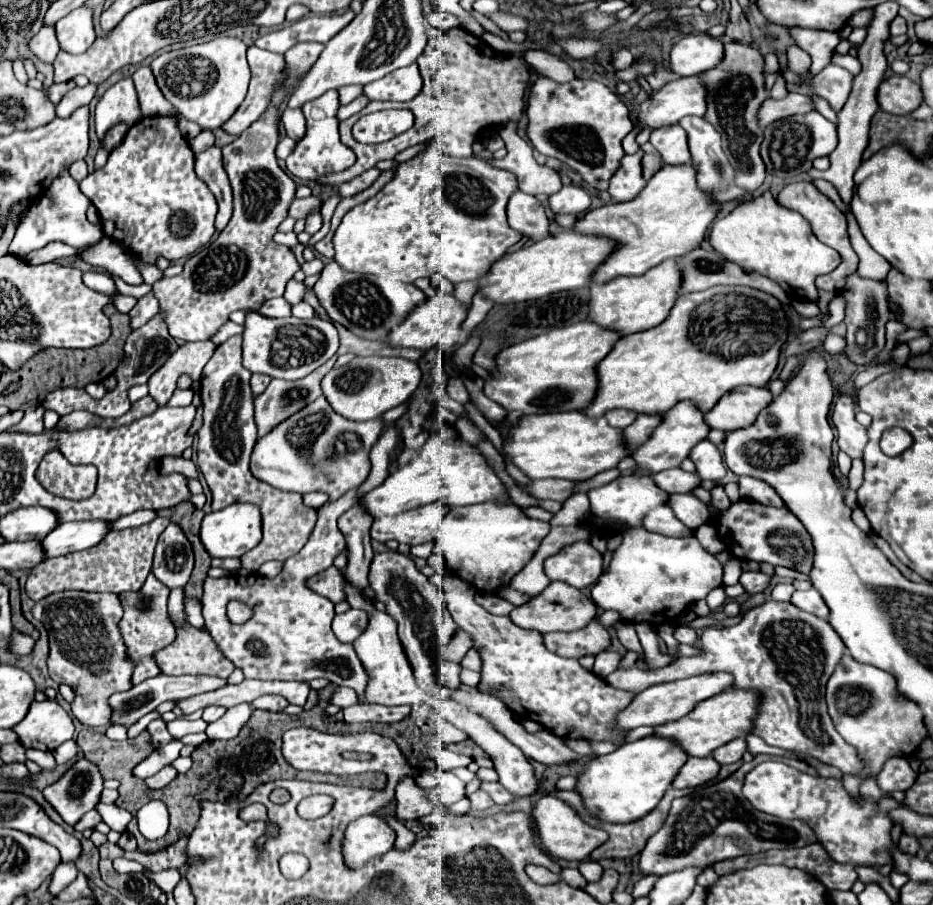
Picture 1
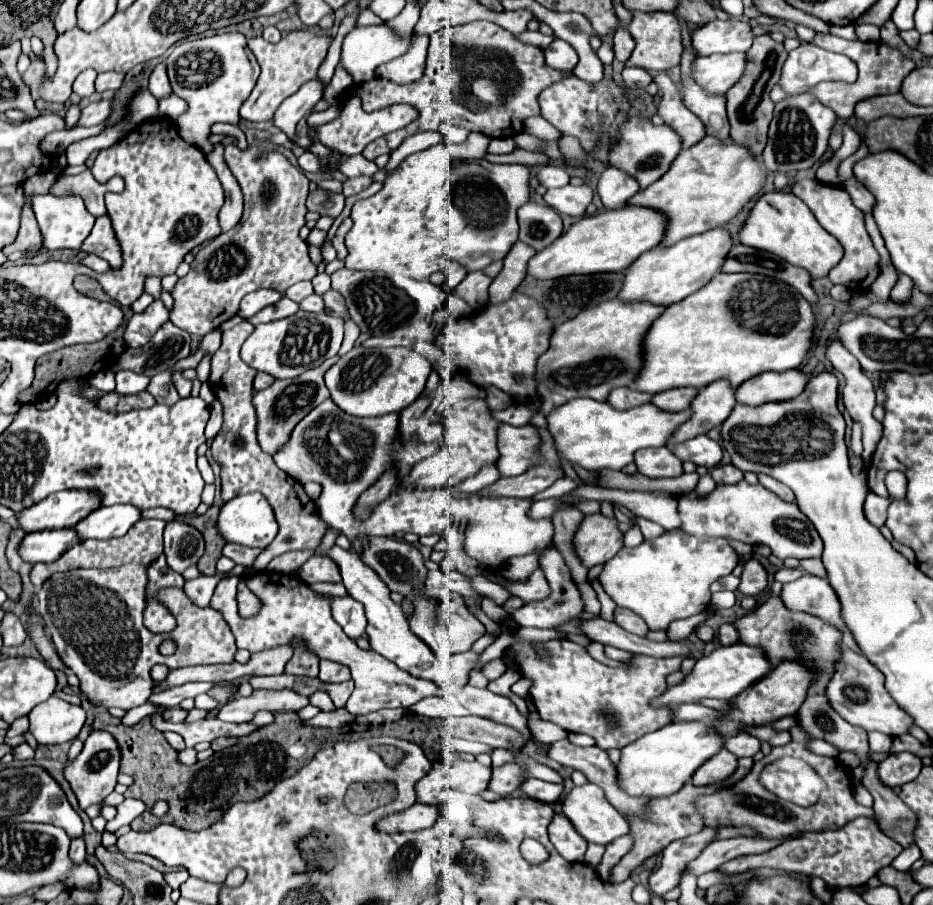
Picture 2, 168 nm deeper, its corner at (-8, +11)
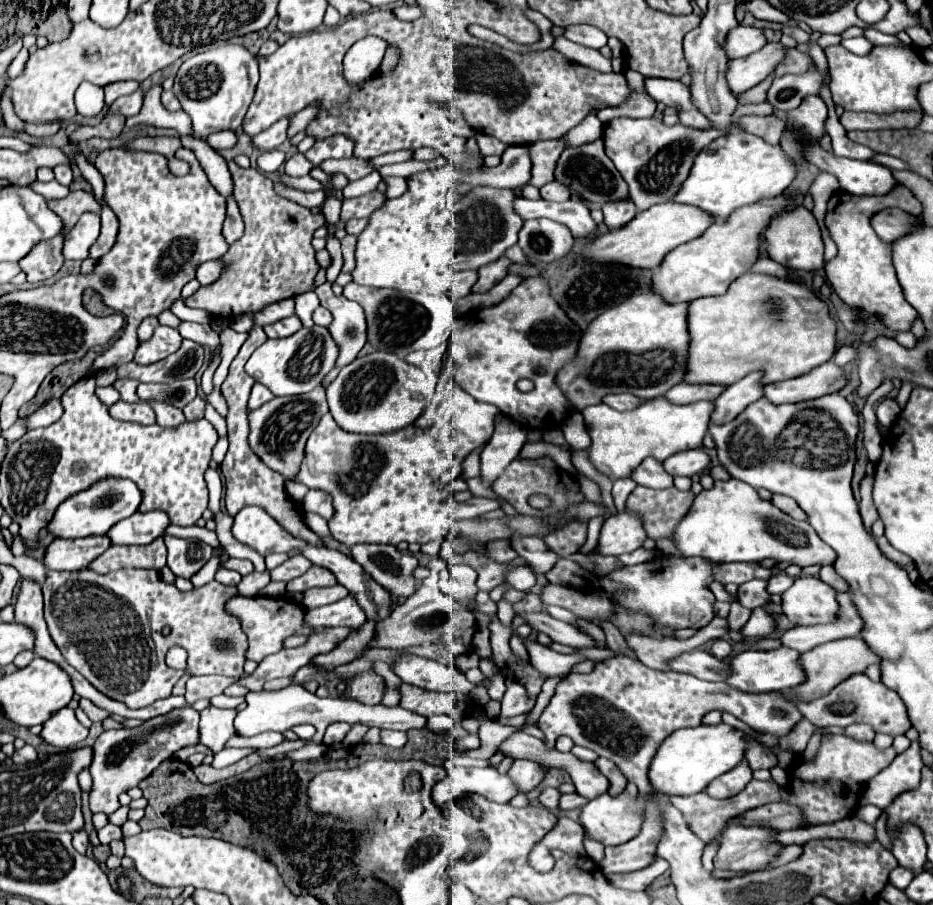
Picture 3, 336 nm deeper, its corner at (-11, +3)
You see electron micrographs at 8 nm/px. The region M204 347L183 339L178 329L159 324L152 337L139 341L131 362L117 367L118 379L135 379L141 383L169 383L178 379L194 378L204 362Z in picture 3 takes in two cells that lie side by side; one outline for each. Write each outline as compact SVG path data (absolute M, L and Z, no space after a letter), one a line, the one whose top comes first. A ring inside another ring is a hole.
M159 324L152 337L145 341L139 341L133 361L141 365L159 362L176 352L181 345L181 340L183 337L180 336L178 329Z
M183 339L176 352L159 362L141 365L131 361L117 367L118 379L135 379L141 383L169 383L178 379L194 378L204 362L204 347Z

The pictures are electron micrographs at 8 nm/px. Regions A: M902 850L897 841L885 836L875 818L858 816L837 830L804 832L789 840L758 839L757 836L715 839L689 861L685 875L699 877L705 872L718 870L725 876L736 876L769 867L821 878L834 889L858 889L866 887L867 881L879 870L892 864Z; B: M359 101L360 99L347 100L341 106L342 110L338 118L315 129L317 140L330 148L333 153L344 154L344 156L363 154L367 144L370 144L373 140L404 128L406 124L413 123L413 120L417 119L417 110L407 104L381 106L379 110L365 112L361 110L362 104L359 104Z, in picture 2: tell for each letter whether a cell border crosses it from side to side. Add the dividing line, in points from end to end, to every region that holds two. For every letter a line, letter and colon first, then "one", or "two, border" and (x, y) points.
A: two, border (785, 840), (766, 852), (736, 856), (723, 863), (717, 869)
B: one

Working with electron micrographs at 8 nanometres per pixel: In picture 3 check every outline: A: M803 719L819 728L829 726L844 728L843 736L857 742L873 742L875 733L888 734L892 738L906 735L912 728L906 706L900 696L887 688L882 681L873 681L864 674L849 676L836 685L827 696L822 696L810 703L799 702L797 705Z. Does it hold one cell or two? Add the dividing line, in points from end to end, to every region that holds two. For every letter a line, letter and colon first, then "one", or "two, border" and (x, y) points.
A: two, border (844, 728), (855, 722), (866, 723), (874, 733)

